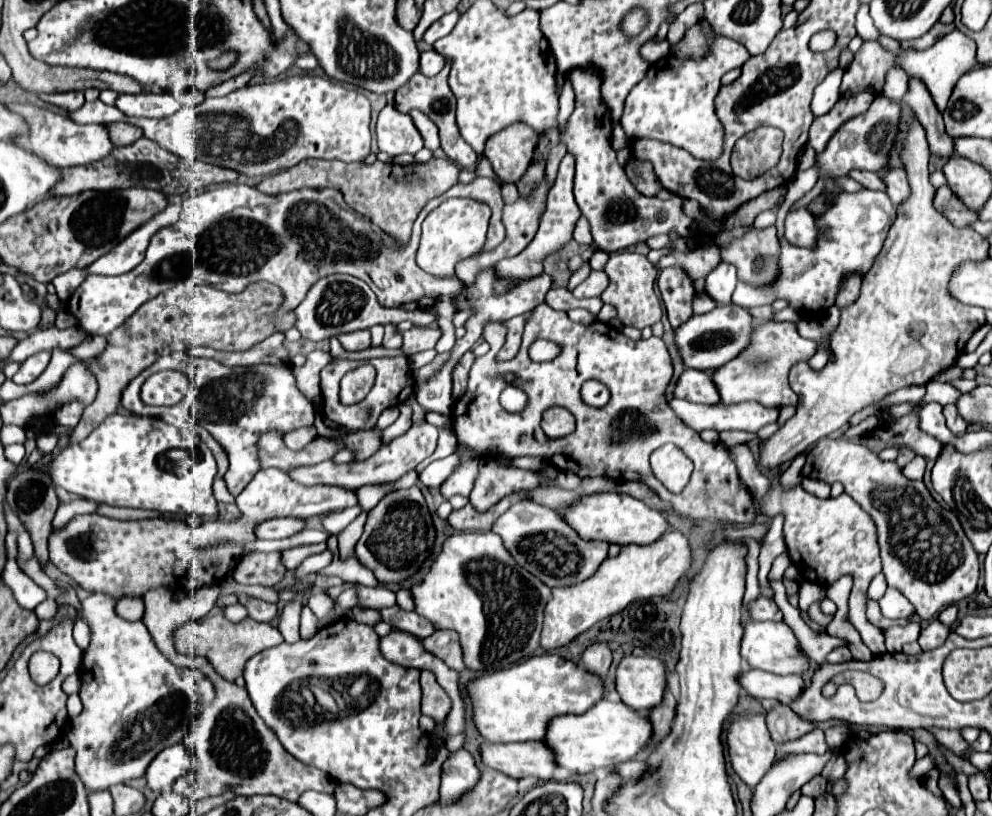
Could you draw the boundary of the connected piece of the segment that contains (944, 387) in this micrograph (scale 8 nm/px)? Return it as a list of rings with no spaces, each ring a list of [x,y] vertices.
[[[929,381],[927,383],[927,393],[921,399],[921,403],[931,403],[931,401],[939,401],[941,405],[955,403],[957,401],[957,391],[959,389],[955,389],[951,383],[935,383],[935,381]]]

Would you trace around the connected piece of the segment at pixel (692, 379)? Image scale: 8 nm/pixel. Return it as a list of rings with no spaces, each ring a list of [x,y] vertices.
[[[685,369],[681,373],[681,377],[677,379],[673,397],[687,399],[691,403],[703,403],[703,405],[719,403],[719,395],[717,395],[717,389],[713,387],[713,381],[709,381],[709,373],[693,371],[693,369]]]

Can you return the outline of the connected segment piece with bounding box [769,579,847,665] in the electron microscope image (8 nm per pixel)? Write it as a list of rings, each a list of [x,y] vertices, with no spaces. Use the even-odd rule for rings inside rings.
[[[781,579],[777,581],[769,581],[771,589],[773,589],[773,601],[779,605],[779,609],[783,611],[785,615],[785,623],[793,629],[793,633],[797,635],[801,647],[803,647],[803,653],[809,655],[811,659],[817,661],[817,665],[825,663],[825,655],[829,655],[835,647],[839,645],[847,645],[845,639],[839,639],[839,637],[831,637],[827,633],[817,633],[813,631],[803,619],[801,619],[801,613],[799,609],[795,609],[789,601],[787,601],[787,595],[785,595],[785,585]]]

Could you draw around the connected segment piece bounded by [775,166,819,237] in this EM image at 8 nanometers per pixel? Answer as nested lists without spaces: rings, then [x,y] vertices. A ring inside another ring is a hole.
[[[813,166],[806,171],[797,171],[787,183],[788,192],[777,214],[777,236],[784,237],[784,222],[791,206],[815,186],[819,176],[818,167]]]

